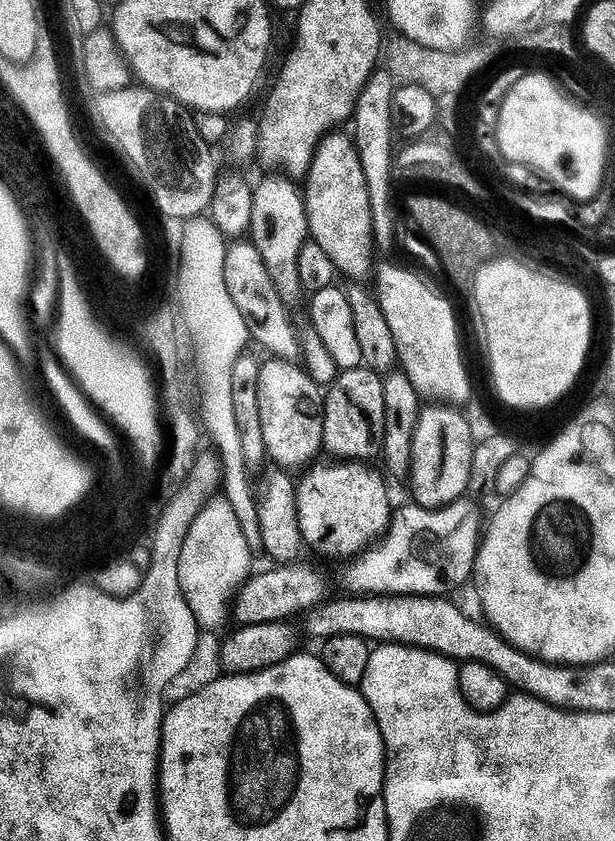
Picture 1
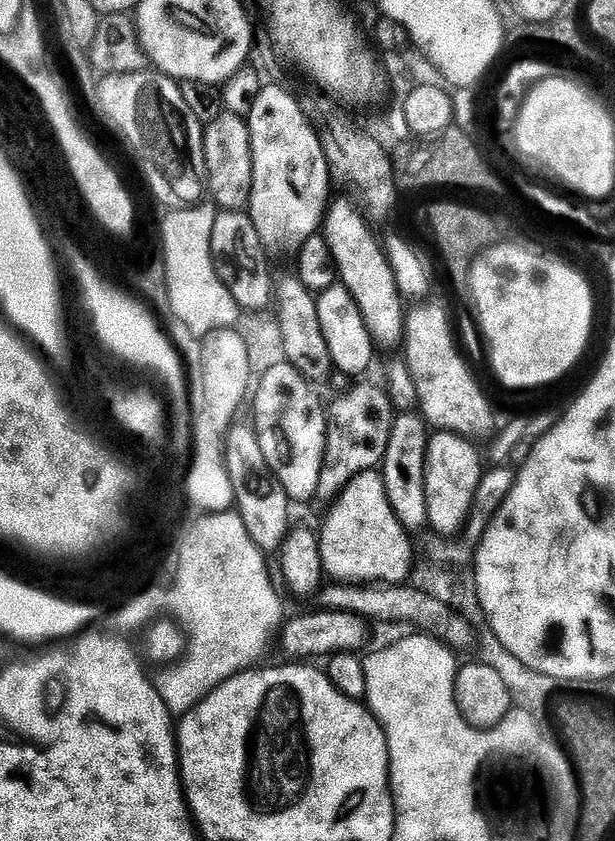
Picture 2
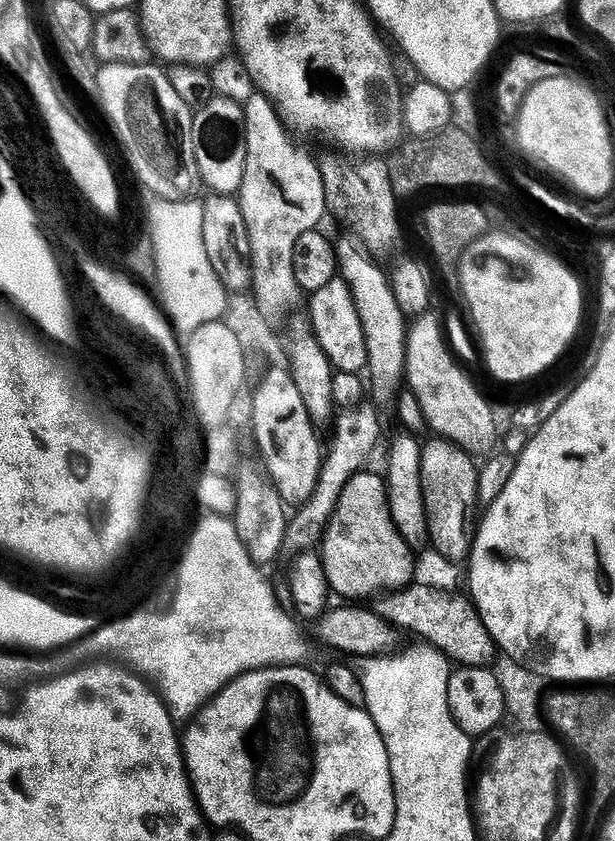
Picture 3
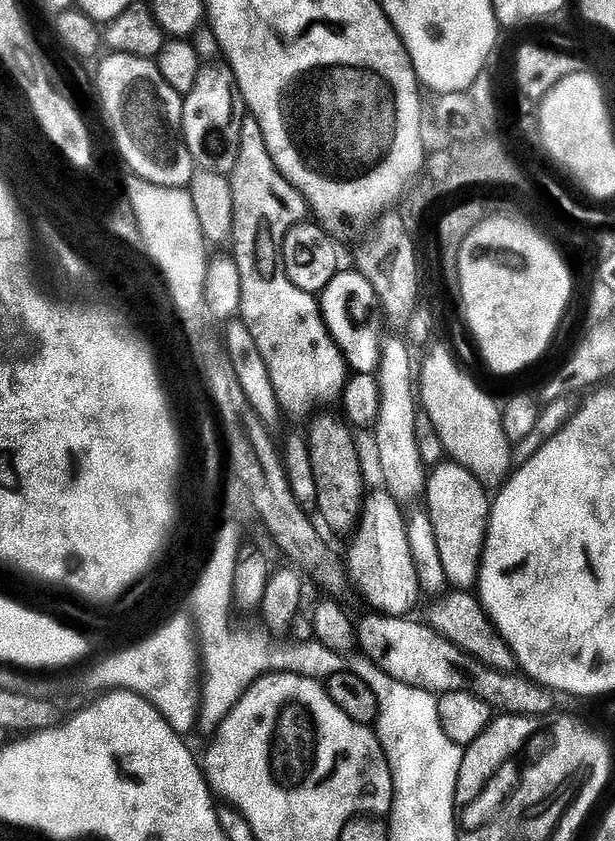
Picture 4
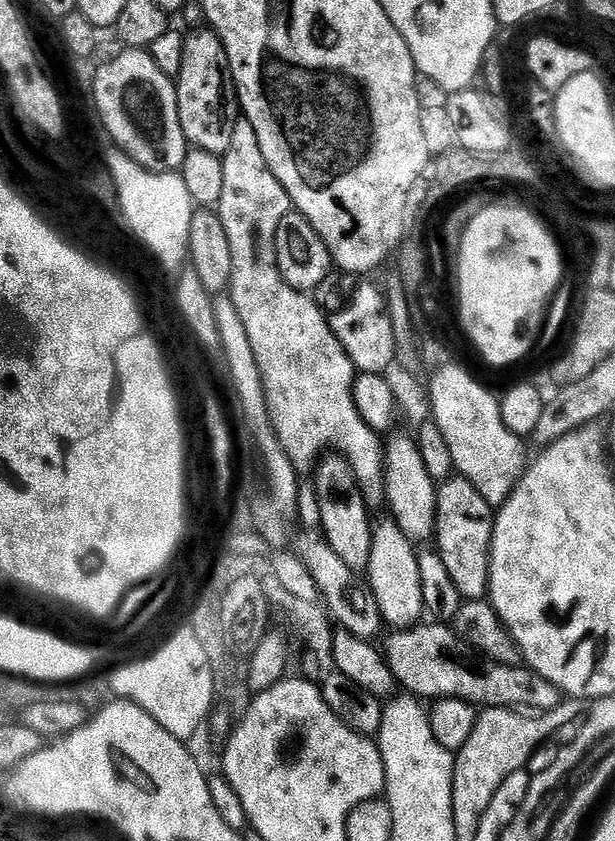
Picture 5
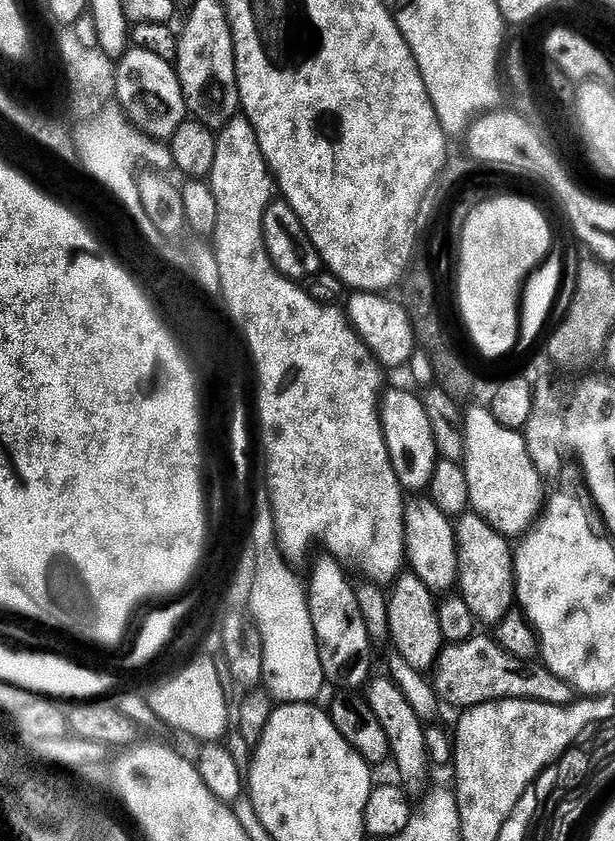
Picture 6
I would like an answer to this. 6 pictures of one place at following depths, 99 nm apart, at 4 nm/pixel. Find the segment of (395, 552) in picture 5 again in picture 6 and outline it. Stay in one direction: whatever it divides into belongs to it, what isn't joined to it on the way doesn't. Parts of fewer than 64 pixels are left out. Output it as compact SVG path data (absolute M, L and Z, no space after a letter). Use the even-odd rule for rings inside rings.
M411 570L397 575L392 586L392 592L387 593L391 647L406 658L410 666L419 670L431 669L446 642L439 628L437 597Z

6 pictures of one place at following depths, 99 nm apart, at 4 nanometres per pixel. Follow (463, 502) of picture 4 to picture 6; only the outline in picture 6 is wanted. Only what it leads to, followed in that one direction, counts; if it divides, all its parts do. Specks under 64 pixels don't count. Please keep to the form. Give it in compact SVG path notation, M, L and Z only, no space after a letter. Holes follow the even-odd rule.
M465 511L460 518L461 520L457 519L454 524L459 576L458 593L481 625L484 623L495 626L514 608L514 548L509 537L494 530L475 512Z

